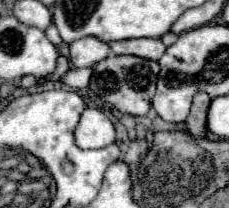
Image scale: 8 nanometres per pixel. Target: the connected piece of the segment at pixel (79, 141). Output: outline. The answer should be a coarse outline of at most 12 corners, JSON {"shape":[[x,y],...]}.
{"shape":[[86,107],[74,131],[80,149],[112,145],[112,121]]}

